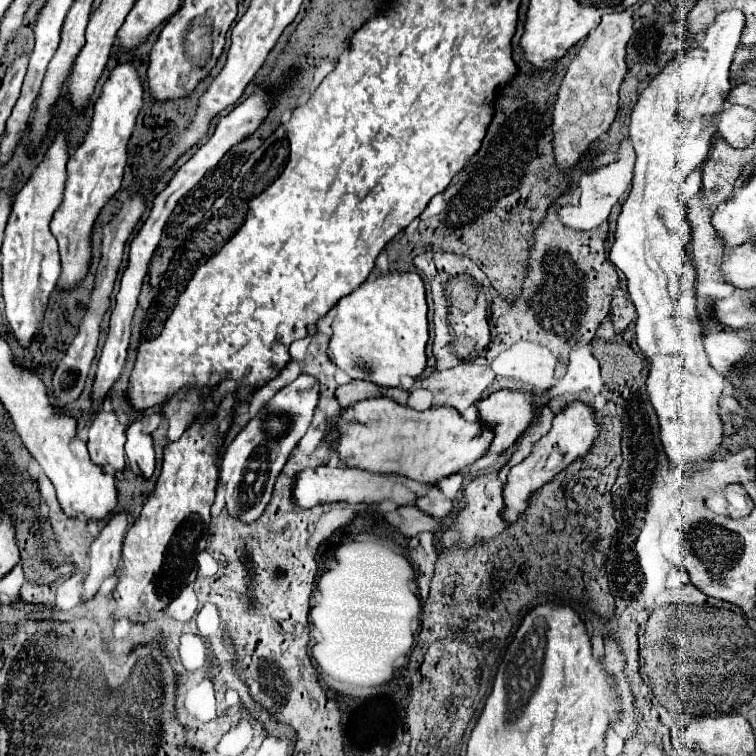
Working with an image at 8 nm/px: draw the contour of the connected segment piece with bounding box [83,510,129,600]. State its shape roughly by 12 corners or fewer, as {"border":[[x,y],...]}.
{"border":[[121,510],[89,546],[85,600],[119,566],[129,512]]}

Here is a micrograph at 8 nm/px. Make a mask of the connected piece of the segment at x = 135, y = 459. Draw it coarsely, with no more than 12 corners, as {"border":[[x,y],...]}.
{"border":[[143,422],[127,426],[125,456],[135,474],[155,470],[153,440]]}

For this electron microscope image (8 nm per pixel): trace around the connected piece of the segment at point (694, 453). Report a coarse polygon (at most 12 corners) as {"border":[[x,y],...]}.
{"border":[[745,14],[639,94],[611,262],[683,474],[721,444],[679,186],[707,158]]}

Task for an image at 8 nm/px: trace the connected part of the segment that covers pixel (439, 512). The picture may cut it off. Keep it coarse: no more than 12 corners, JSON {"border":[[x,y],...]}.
{"border":[[437,486],[415,506],[439,518],[453,512],[453,500]]}

